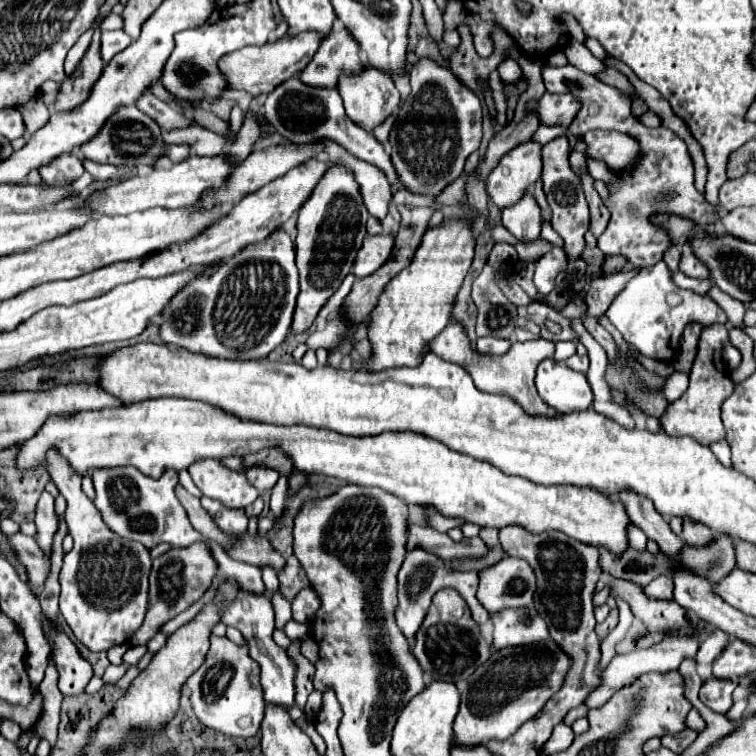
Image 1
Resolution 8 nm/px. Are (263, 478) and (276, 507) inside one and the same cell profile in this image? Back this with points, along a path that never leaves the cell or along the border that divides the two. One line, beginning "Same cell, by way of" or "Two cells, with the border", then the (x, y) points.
Two cells, with the border (272, 490), (275, 484), (277, 484), (280, 475)

